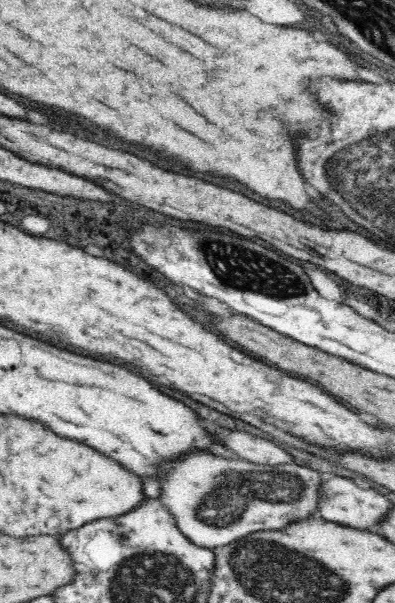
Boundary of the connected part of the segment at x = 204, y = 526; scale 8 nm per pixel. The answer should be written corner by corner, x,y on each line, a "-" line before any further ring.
194,449
190,450
190,452
186,452
186,454
182,454
182,456
176,456
176,458
164,458
164,460
160,460
160,464
156,466
156,473
158,473
158,476
154,476
154,478
157,479
160,487
158,500
170,511
170,514
172,514
178,530
180,530
183,535
186,535
186,538
190,539
196,546
205,549
214,550
216,547
226,546
230,544
230,542
234,542
234,540
238,540
247,534
260,530
280,530
280,528
288,526
290,522
304,520
304,518
308,518
308,516
317,515
316,504
318,504
318,493
316,493
316,488
318,488
318,484
322,482
322,476
320,476
320,473
316,470
296,465
294,462
288,464
274,464
274,466
270,466
270,464
254,464
253,462
244,461
242,458
238,458
232,454
220,454
208,449

